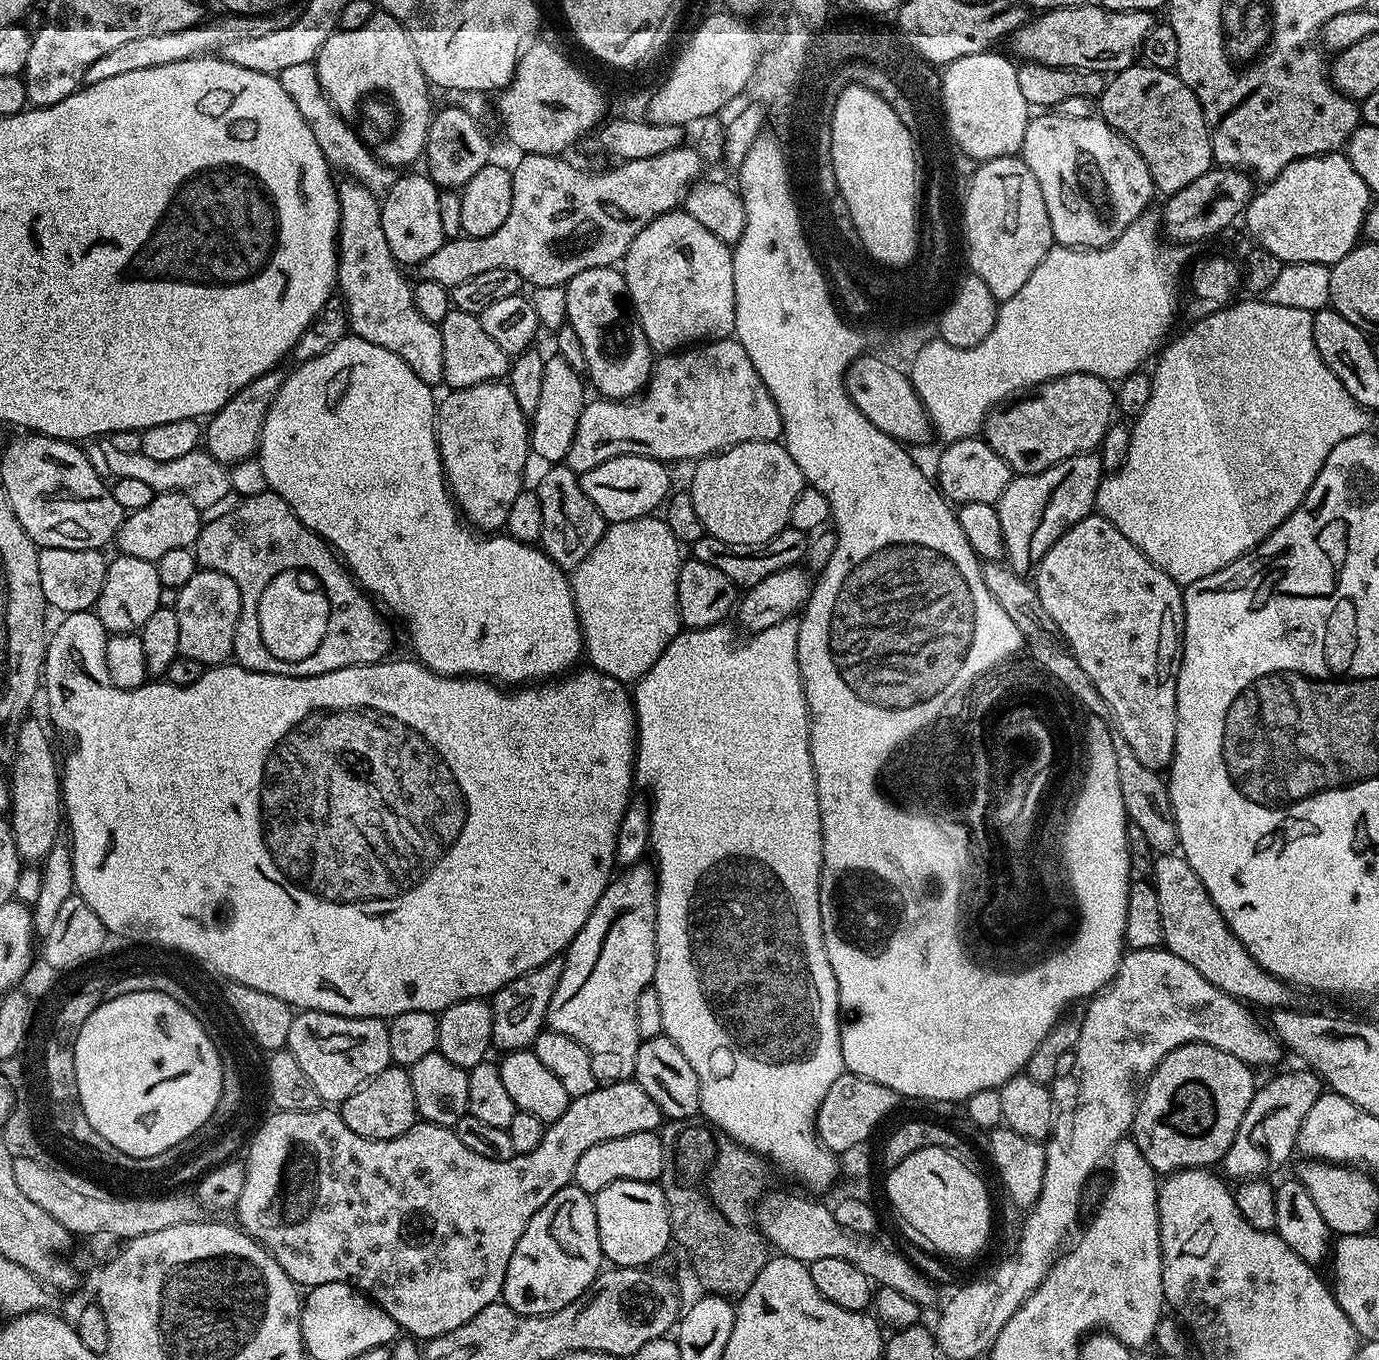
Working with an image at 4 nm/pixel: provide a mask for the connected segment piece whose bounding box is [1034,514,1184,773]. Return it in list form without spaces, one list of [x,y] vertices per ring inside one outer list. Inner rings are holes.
[[[1099,514],[1082,518],[1082,522],[1066,530],[1066,534],[1062,534],[1062,538],[1058,538],[1058,542],[1054,542],[1050,550],[1046,550],[1046,554],[1034,569],[1034,583],[1038,598],[1042,598],[1042,606],[1046,606],[1046,614],[1054,618],[1056,631],[1062,640],[1064,636],[1065,642],[1063,643],[1067,651],[1071,652],[1078,666],[1082,666],[1082,670],[1090,674],[1090,682],[1096,687],[1096,696],[1108,703],[1108,708],[1112,711],[1111,719],[1114,721],[1115,731],[1122,738],[1126,738],[1130,750],[1134,750],[1134,755],[1137,756],[1138,762],[1142,762],[1142,766],[1163,773],[1171,765],[1176,749],[1176,673],[1180,670],[1184,627],[1184,593],[1181,585],[1175,584],[1162,569],[1151,564],[1146,554],[1142,554],[1142,550],[1138,550],[1138,546],[1134,546],[1134,542],[1130,542],[1130,538],[1126,538],[1126,534],[1118,530],[1118,526],[1114,526],[1114,522],[1110,522],[1105,516]]]

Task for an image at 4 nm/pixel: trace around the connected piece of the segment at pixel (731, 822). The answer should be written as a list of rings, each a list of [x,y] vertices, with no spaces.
[[[782,621],[778,626],[770,626],[768,632],[753,632],[745,635],[745,640],[736,640],[732,632],[728,632],[727,623],[721,622],[713,624],[710,630],[694,628],[680,631],[673,640],[672,645],[666,646],[662,654],[646,670],[646,674],[641,680],[635,681],[637,692],[631,693],[632,707],[638,710],[638,727],[636,729],[636,745],[638,747],[638,780],[644,784],[652,784],[652,796],[650,803],[652,806],[652,821],[650,822],[650,845],[651,855],[656,855],[654,867],[656,869],[656,969],[652,984],[658,990],[658,998],[662,1001],[662,1026],[663,1035],[669,1036],[686,1054],[690,1061],[690,1066],[694,1066],[694,1074],[698,1074],[698,1086],[700,1087],[700,1111],[701,1117],[705,1116],[707,1123],[713,1129],[719,1130],[723,1135],[731,1140],[737,1140],[743,1148],[749,1148],[752,1152],[757,1152],[765,1160],[776,1164],[784,1172],[789,1172],[792,1176],[797,1176],[802,1183],[809,1183],[812,1186],[829,1187],[837,1177],[838,1169],[834,1161],[833,1153],[829,1152],[820,1142],[820,1137],[816,1135],[816,1115],[818,1106],[822,1098],[826,1098],[826,1090],[834,1086],[834,1078],[838,1078],[846,1071],[842,1062],[842,1046],[840,1045],[840,1025],[842,1017],[840,1014],[840,999],[838,998],[838,982],[834,978],[834,970],[830,970],[830,958],[826,958],[826,942],[822,934],[822,918],[820,917],[820,871],[824,865],[824,851],[822,850],[822,834],[818,830],[818,809],[816,807],[816,775],[810,767],[810,753],[808,750],[808,703],[802,694],[802,681],[800,678],[800,667],[798,666],[798,630],[799,623]]]

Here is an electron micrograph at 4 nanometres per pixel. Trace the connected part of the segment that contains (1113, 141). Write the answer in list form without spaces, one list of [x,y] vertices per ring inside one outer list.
[[[1033,115],[1026,126],[1022,159],[1042,190],[1053,241],[1066,248],[1108,248],[1126,226],[1149,211],[1154,197],[1142,154],[1096,116]]]

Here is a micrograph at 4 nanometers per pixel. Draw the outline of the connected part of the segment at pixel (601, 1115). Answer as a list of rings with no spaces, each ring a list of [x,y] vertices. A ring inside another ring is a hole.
[[[631,1079],[617,1080],[615,1082],[601,1083],[590,1094],[582,1094],[577,1100],[569,1099],[566,1106],[566,1114],[555,1122],[547,1125],[544,1130],[542,1142],[534,1146],[534,1150],[522,1152],[511,1156],[508,1160],[491,1160],[482,1158],[482,1154],[474,1154],[474,1150],[466,1150],[462,1142],[458,1142],[458,1134],[450,1128],[443,1128],[437,1124],[418,1122],[406,1130],[398,1138],[389,1140],[375,1140],[374,1138],[362,1138],[362,1134],[354,1134],[346,1122],[342,1122],[339,1111],[328,1106],[321,1106],[309,1112],[281,1112],[271,1113],[259,1121],[258,1127],[252,1133],[248,1148],[248,1160],[243,1161],[244,1181],[242,1182],[242,1194],[238,1198],[234,1209],[239,1227],[247,1232],[252,1239],[260,1243],[271,1256],[286,1270],[286,1274],[301,1289],[311,1290],[323,1284],[349,1284],[357,1292],[363,1292],[369,1300],[372,1300],[390,1318],[394,1318],[397,1329],[404,1328],[409,1337],[420,1342],[427,1342],[438,1338],[442,1334],[450,1334],[450,1330],[458,1330],[470,1318],[478,1314],[478,1310],[486,1310],[486,1306],[497,1303],[501,1299],[506,1278],[506,1266],[510,1266],[510,1254],[514,1254],[514,1246],[518,1246],[518,1238],[526,1234],[526,1226],[530,1226],[530,1218],[558,1194],[558,1190],[569,1187],[572,1184],[574,1166],[578,1166],[578,1158],[590,1150],[598,1142],[610,1142],[614,1138],[626,1138],[630,1134],[642,1134],[643,1132],[656,1132],[662,1117],[658,1106],[654,1106],[650,1094],[642,1090]]]

